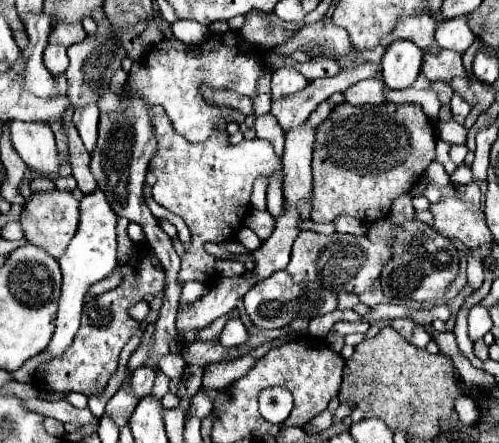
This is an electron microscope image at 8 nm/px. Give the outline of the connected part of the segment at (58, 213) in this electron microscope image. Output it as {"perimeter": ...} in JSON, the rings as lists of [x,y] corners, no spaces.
{"perimeter":[[[53,189],[53,191],[31,193],[31,197],[23,205],[23,213],[21,213],[19,223],[23,227],[27,241],[37,243],[39,247],[49,251],[49,255],[59,259],[77,231],[77,219],[79,219],[79,201],[69,191]]]}

